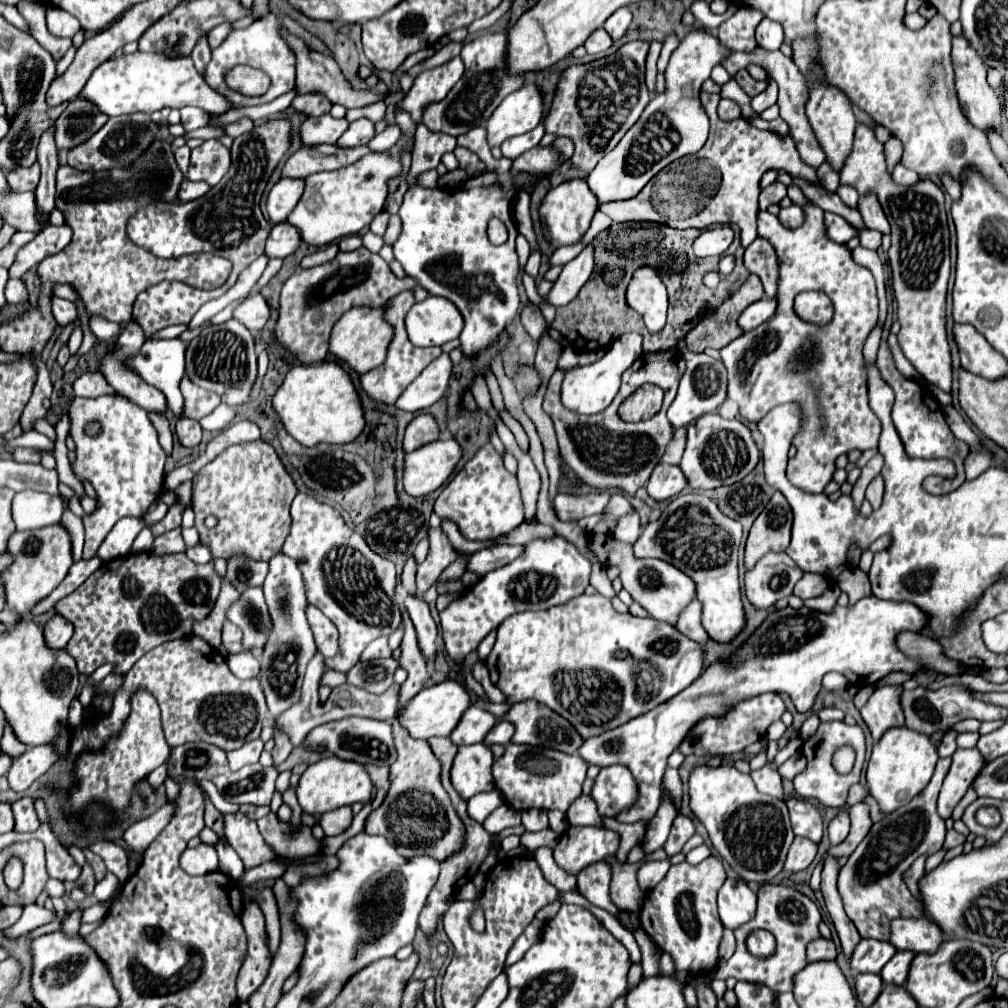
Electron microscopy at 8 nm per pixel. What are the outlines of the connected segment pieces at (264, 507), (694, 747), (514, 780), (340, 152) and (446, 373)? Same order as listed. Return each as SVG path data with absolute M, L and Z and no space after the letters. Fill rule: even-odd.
M263 439L239 443L225 449L193 477L193 511L195 511L195 527L199 531L201 545L205 545L211 551L213 559L221 557L229 561L231 557L245 557L253 561L269 561L275 553L281 551L281 545L289 535L291 529L289 505L295 495L297 495L295 481L287 473L275 449ZM207 515L215 515L219 519L219 523L213 529L207 529L203 525L203 519Z
M765 693L765 695L757 695L753 697L753 701L749 701L751 713L727 713L725 719L717 719L717 717L707 717L705 721L697 723L693 727L693 733L689 733L689 737L685 737L685 741L681 743L679 751L683 755L729 755L729 753L737 753L743 751L745 747L749 747L751 743L759 741L765 737L765 731L771 723L775 723L777 719L781 719L781 715L785 713L785 703L777 693Z
M509 743L503 757L495 759L493 763L493 781L497 791L503 793L505 801L517 811L559 809L565 813L567 807L581 795L587 767L589 765L579 755L567 755L547 747Z
M303 145L297 153L293 153L285 167L283 177L309 177L321 171L335 171L351 165L361 155L367 155L369 147L339 147L339 145Z
M441 353L429 367L401 393L397 407L403 411L421 411L437 403L449 385L451 377L451 359L447 353Z

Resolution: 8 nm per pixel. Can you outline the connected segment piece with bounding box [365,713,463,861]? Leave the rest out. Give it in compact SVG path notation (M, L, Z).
M399 713L393 717L393 739L399 757L391 765L391 789L383 805L367 817L365 831L387 837L391 843L395 843L395 849L403 857L425 853L443 861L461 847L463 823L453 811L449 795L441 787L441 765L425 739L415 739L407 729L401 727Z

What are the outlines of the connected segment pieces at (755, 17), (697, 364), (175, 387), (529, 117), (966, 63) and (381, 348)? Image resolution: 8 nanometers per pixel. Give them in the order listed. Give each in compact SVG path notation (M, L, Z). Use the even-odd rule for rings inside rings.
M739 9L731 19L723 21L717 29L717 37L721 45L727 49L739 49L739 51L749 51L755 49L755 27L763 19L761 13L753 9Z
M683 351L683 359L687 367L681 377L677 397L667 411L667 419L675 425L675 429L685 427L693 423L697 417L715 411L727 397L727 369L721 359L713 359L705 353L691 353L691 351Z
M153 339L145 341L143 347L137 351L137 355L131 355L125 359L125 365L137 373L145 383L161 389L167 397L167 403L171 411L181 417L181 407L183 407L183 395L179 391L179 381L185 375L185 343L179 339Z
M527 83L519 91L507 95L487 121L489 147L499 147L501 141L535 129L541 121L541 107L541 93L535 83Z
M963 35L953 39L951 57L953 57L953 67L955 67L955 87L957 87L959 103L961 103L965 117L981 131L1001 131L1001 117L1003 117L1001 103L999 103L995 91L987 83L987 69L985 69L981 57L977 57L977 53L973 53L973 49L969 49L969 43L965 41Z
M365 305L349 309L333 327L329 351L337 359L347 361L349 367L361 375L381 365L387 359L387 351L393 341L393 327L385 321L385 311L387 309L383 307L365 307Z

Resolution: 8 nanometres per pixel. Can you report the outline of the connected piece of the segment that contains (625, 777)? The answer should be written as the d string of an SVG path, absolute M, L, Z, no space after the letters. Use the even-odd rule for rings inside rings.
M609 765L599 771L591 797L597 803L599 815L615 817L623 807L635 803L637 785L625 765Z

